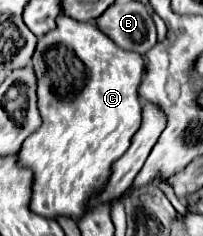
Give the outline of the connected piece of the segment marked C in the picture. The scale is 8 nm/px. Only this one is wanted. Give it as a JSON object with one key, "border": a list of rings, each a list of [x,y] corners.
{"border":[[[61,16],[57,28],[39,38],[37,52],[33,54],[33,68],[37,72],[37,96],[43,124],[23,142],[19,152],[19,164],[31,168],[35,174],[31,210],[45,218],[65,214],[79,220],[85,214],[87,198],[105,184],[113,160],[127,152],[133,134],[141,126],[137,88],[145,74],[145,60],[137,52],[119,48],[95,22],[77,22],[69,16]]]}

